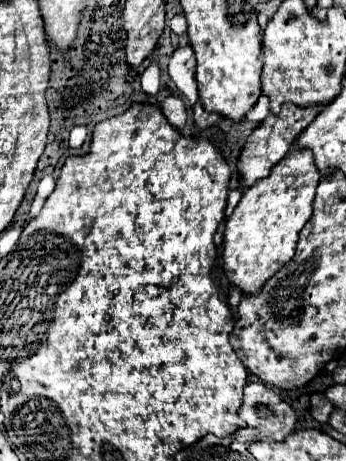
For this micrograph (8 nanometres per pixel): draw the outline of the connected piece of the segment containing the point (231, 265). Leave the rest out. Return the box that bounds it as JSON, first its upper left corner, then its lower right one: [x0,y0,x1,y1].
[220,149,322,295]

